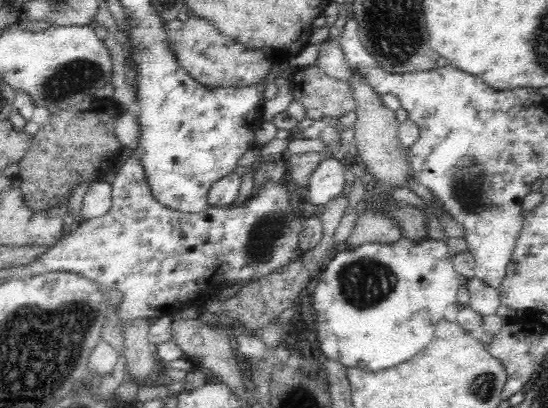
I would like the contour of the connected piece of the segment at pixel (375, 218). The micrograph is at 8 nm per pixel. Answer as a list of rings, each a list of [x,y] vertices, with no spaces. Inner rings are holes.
[[[374,210],[358,217],[349,238],[345,250],[357,250],[359,246],[371,243],[387,244],[395,242],[401,238],[398,226],[382,214],[375,213]]]

